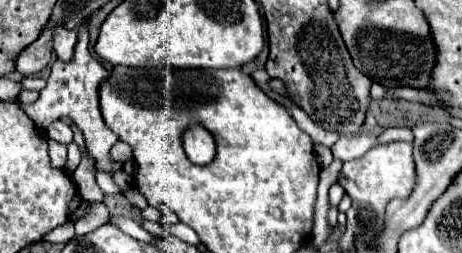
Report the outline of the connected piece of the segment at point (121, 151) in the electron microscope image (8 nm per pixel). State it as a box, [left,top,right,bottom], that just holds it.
[110,141,133,161]

